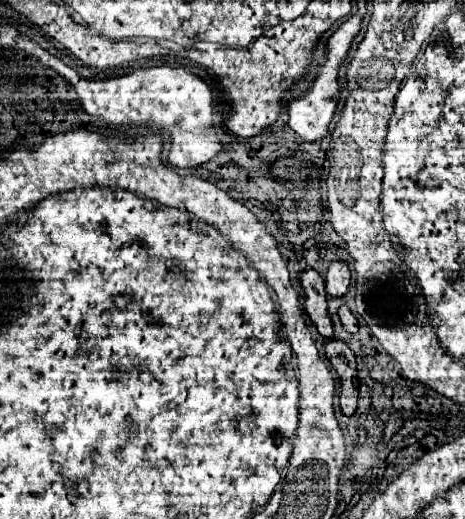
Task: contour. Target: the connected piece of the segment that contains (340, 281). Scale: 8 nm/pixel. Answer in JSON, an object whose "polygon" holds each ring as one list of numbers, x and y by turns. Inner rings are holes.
{"polygon":[[333,262,325,276,327,294,333,298,341,298,349,290,349,268,345,262]]}

